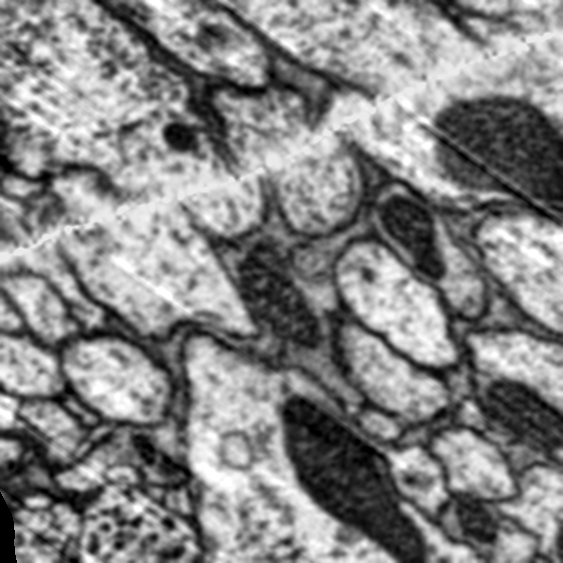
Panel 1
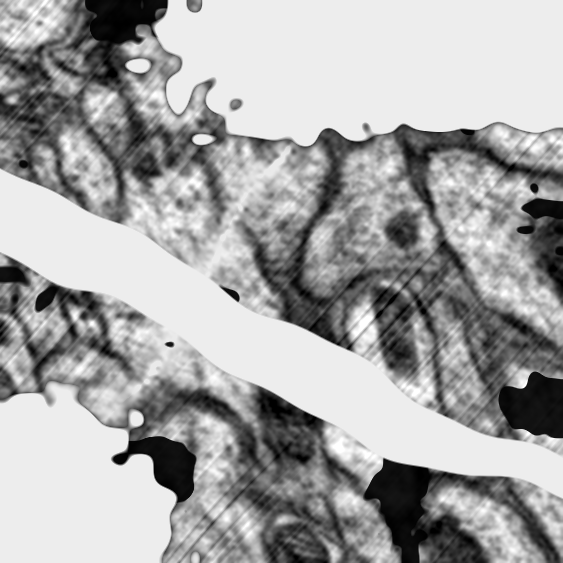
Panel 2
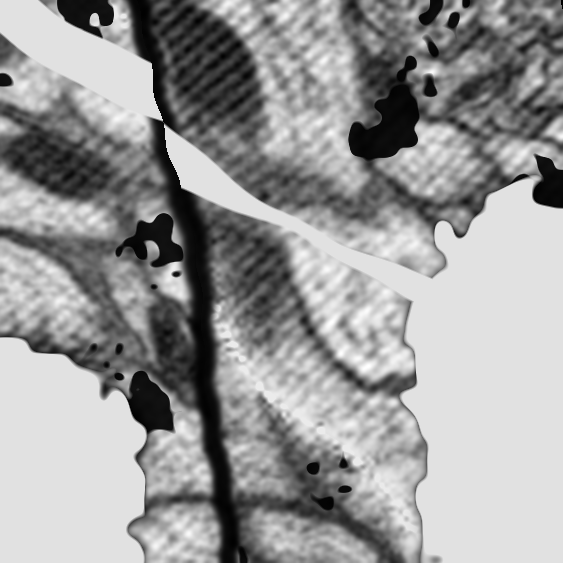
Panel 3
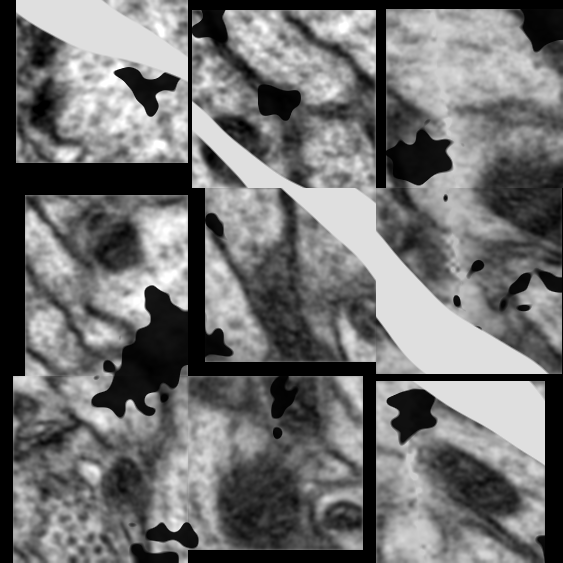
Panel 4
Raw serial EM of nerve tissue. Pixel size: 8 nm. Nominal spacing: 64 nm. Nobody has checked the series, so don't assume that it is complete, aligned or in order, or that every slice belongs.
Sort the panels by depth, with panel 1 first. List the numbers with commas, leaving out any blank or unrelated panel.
1, 3, 4, 2

